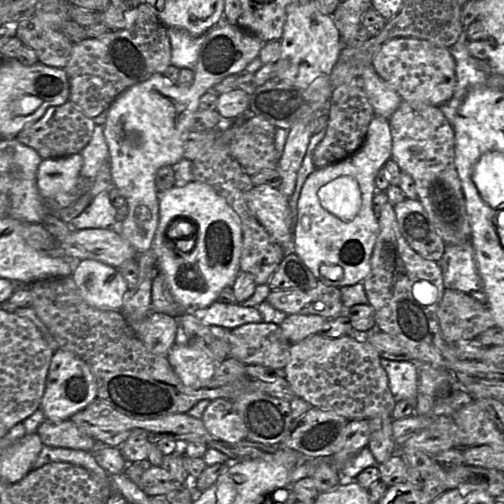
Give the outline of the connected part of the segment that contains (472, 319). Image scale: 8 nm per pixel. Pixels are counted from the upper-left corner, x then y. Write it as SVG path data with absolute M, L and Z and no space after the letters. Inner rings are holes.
M445 289L437 317L447 344L476 339L485 330L496 326L487 304L452 289Z

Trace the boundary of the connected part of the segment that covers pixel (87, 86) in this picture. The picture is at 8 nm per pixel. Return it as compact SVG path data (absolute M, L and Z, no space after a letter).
M145 1L125 13L126 27L111 30L97 38L85 38L73 43L69 61L64 68L69 79L69 101L73 102L88 118L95 118L108 110L115 99L129 87L149 79L153 74L163 74L171 64L171 45L167 28Z

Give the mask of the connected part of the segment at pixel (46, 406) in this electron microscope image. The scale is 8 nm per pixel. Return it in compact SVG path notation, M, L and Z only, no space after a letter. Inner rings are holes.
M59 348L52 356L40 409L46 419L64 421L97 398L97 386L88 365L74 353Z

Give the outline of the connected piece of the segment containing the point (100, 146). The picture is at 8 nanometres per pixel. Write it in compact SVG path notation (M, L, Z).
M95 125L89 143L83 148L80 154L84 162L80 175L94 180L101 167L109 163L110 159L102 125Z

